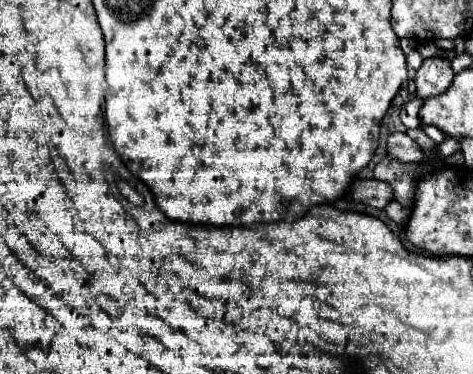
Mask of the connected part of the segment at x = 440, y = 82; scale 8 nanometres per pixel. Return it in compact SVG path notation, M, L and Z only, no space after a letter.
M429 57L423 61L415 75L415 85L417 85L417 95L421 99L439 95L447 91L447 87L453 81L453 69L451 61L445 57Z

